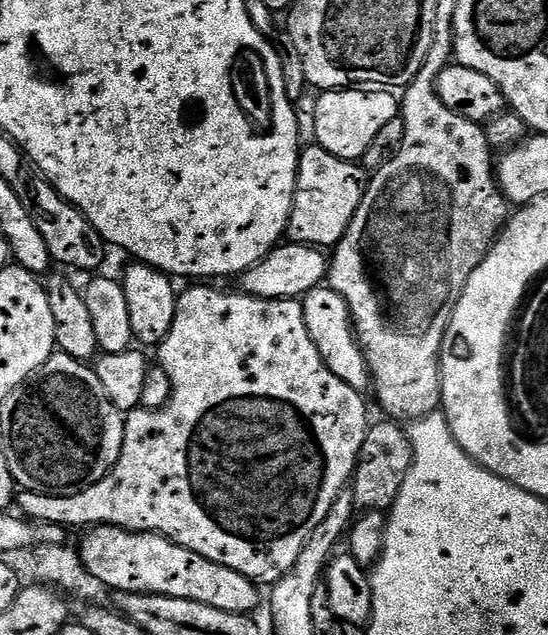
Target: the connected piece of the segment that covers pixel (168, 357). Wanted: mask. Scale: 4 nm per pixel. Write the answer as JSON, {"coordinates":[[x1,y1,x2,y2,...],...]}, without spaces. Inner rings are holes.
{"coordinates":[[188,288,176,298,174,326,170,326,170,334,158,346,160,352,159,367,170,374,172,397,170,402,158,410,137,408,127,413,124,422,124,441,122,454,118,454,118,462,94,486,81,492,72,492,68,496,49,496,47,492,21,491,18,496,18,508,29,521,46,524,60,524,65,530,80,528,87,530,102,524,115,528,125,528,131,532,153,532,165,536,186,550,194,550,194,554,202,554,210,562,218,562,218,566,226,566,260,586,271,586,280,581,298,562,298,554,306,546,310,534,318,530,322,518,330,514,330,506,338,498,340,492,349,487,353,473,360,462,360,452,370,427,368,408,364,405,365,397,355,392,338,374,334,374,322,362,322,354,318,346,310,338,310,330,306,330,304,306,299,299,267,300,257,296,246,296,243,291,219,292,216,288]]}

